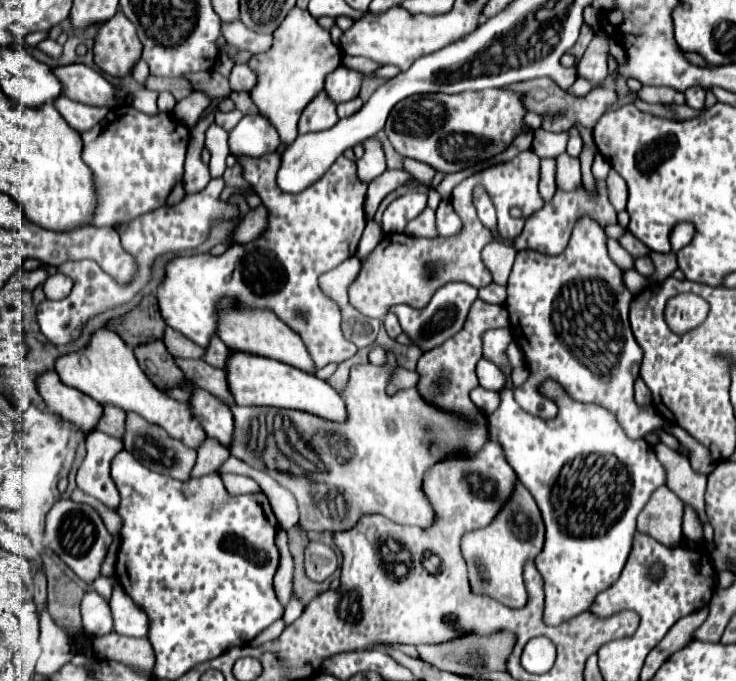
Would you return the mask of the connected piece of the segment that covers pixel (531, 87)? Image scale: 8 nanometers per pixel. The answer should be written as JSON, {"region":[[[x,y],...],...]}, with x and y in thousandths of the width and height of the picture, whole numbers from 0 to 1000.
{"region":[[[728,115],[728,117],[717,117],[717,120],[707,120],[693,126],[698,132],[704,132],[707,138],[712,138],[712,153],[717,156],[720,164],[731,164],[739,170],[736,176],[736,188],[745,194],[769,194],[774,191],[783,179],[788,179],[796,188],[807,188],[815,176],[815,170],[821,164],[826,164],[826,159],[840,150],[840,138],[832,129],[807,129],[804,135],[799,135],[796,141],[777,141],[769,132],[764,132],[753,117],[747,115]]]}

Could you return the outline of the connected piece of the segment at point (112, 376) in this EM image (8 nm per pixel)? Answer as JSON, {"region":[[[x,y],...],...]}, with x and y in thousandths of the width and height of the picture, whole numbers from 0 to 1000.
{"region":[[[130,485],[122,499],[122,508],[111,517],[101,517],[76,529],[76,546],[82,558],[109,576],[117,576],[130,590],[152,593],[168,605],[185,605],[204,623],[223,628],[234,643],[247,646],[255,658],[272,658],[280,646],[277,628],[266,611],[261,611],[261,599],[255,590],[242,590],[215,573],[196,543],[190,540],[188,529],[182,526],[182,514],[168,505],[168,499],[152,485]]]}

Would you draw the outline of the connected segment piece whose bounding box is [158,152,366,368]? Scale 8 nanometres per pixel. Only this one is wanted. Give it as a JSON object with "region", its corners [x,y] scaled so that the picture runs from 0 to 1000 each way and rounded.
{"region":[[[359,226],[353,232],[329,229],[326,241],[332,244],[332,261],[342,270],[348,285],[356,285],[356,300],[364,305],[364,335],[361,341],[337,358],[315,358],[302,376],[288,373],[266,373],[266,376],[242,376],[226,391],[226,411],[215,423],[215,449],[226,470],[226,476],[255,499],[266,502],[274,511],[283,511],[288,493],[296,493],[296,446],[304,438],[315,438],[321,446],[332,452],[364,452],[370,455],[386,476],[391,476],[399,488],[413,496],[413,505],[421,514],[424,529],[432,540],[448,532],[467,532],[484,520],[484,508],[467,496],[465,490],[465,458],[462,449],[443,435],[432,420],[435,405],[435,379],[438,373],[476,373],[492,347],[497,332],[495,317],[495,288],[497,270],[484,261],[484,241],[473,235],[467,226],[446,247],[446,253],[427,267],[421,276],[405,285],[380,282],[375,273],[375,253],[380,244],[380,226]]]}

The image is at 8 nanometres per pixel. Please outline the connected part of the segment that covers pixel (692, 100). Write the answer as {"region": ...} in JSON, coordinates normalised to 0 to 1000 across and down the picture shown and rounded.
{"region":[[[943,126],[943,129],[935,129],[929,138],[932,138],[932,153],[935,153],[938,159],[957,162],[957,144],[959,144],[959,132],[957,132],[957,129]]]}

